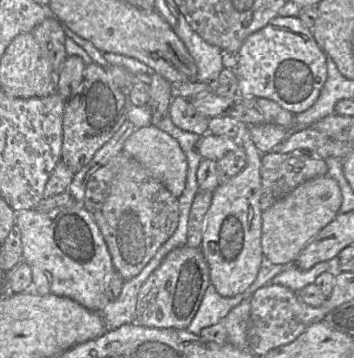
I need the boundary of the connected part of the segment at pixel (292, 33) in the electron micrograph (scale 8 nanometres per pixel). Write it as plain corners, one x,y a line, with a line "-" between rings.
277,16
245,40
237,53
235,76
242,96
272,100
296,115
319,97
327,78
326,54
298,17

